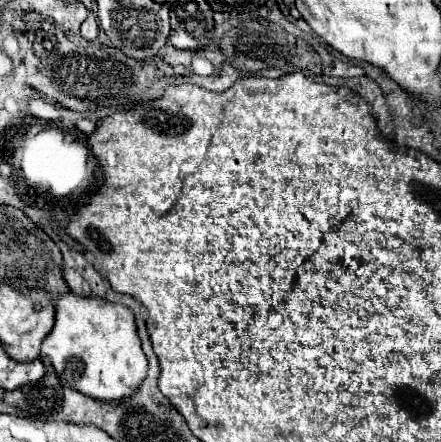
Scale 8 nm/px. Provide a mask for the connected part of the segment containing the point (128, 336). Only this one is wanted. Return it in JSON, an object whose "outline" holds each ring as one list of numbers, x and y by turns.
{"outline":[[60,296,56,302,56,324,52,334,48,334,42,342,42,354,52,362,64,388,108,404,130,402,132,394,140,390,148,370,148,360,142,352,134,314,122,304,102,302,94,296]]}

